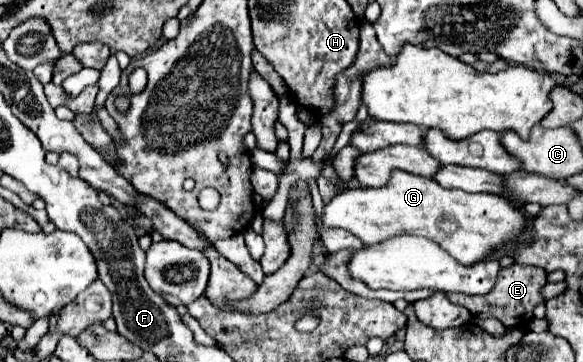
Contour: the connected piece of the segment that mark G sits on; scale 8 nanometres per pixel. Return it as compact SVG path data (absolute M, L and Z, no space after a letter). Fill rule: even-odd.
M393 171L391 179L383 187L357 187L337 193L329 203L325 203L321 213L323 227L327 229L345 229L361 239L361 243L379 243L381 239L389 239L393 235L419 235L435 241L443 247L455 261L461 265L473 265L487 257L493 249L511 243L525 225L525 215L505 203L499 195L493 193L467 193L461 189L445 189L437 181L421 175L409 175L405 171Z

